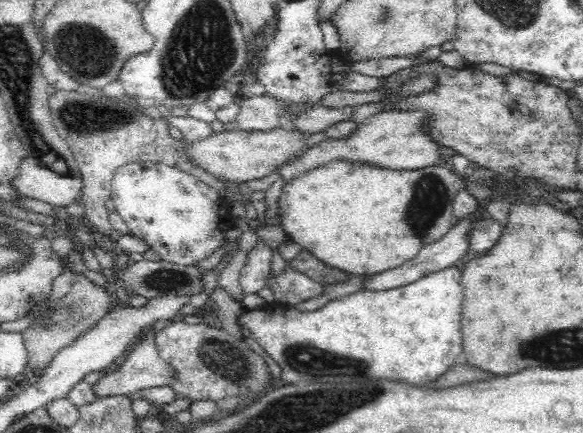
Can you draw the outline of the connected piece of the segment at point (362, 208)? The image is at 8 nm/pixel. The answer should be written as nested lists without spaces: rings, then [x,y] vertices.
[[[349,157],[338,158],[337,160],[325,161],[325,163],[318,164],[317,167],[305,169],[299,176],[294,176],[289,180],[283,187],[281,197],[279,197],[277,216],[282,221],[282,229],[286,232],[287,238],[299,243],[302,249],[313,254],[321,262],[344,269],[350,274],[366,273],[367,275],[374,275],[412,259],[424,245],[441,239],[453,227],[453,218],[451,218],[453,200],[456,194],[464,189],[463,185],[464,181],[453,170],[435,164],[427,168],[389,168],[384,167],[384,164],[368,163],[365,160],[349,160]]]

